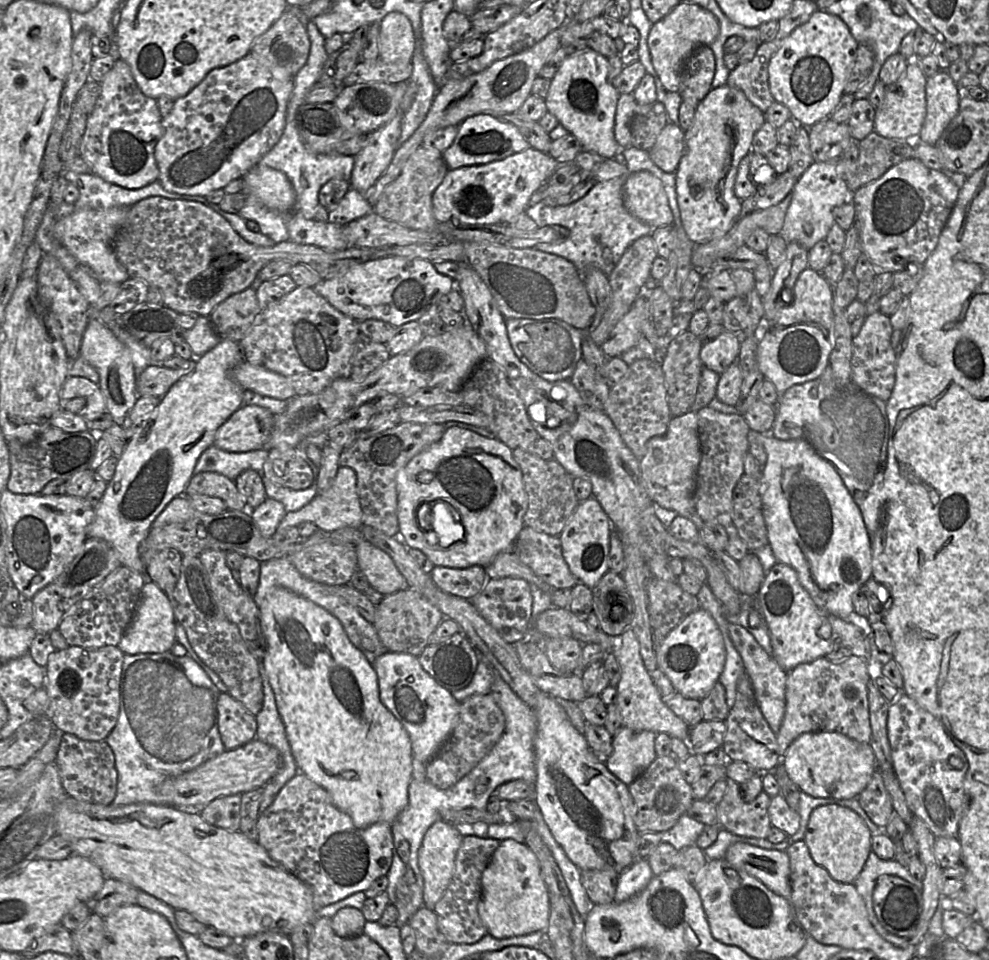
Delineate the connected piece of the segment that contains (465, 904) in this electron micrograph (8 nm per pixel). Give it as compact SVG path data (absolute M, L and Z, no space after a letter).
M465 836L457 851L454 873L441 899L433 911L437 915L440 933L449 943L471 944L488 934L478 913L481 898L481 877L500 841L493 838Z

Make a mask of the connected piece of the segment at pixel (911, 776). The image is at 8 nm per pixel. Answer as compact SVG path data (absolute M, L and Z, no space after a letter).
M899 691L898 697L889 705L887 731L893 770L912 815L921 818L935 838L958 837L959 823L967 808L965 776L968 760L964 752L949 738L940 720L923 709L904 691Z

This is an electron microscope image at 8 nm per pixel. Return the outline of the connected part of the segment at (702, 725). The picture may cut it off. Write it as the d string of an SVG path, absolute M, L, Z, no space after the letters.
M702 720L690 729L688 743L691 752L699 757L722 747L727 731L725 721Z

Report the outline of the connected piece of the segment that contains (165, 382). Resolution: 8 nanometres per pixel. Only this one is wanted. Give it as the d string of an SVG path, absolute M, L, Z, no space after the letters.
M192 358L189 365L182 369L148 366L136 381L138 397L153 396L162 398L177 381L192 372L195 367L195 359Z

